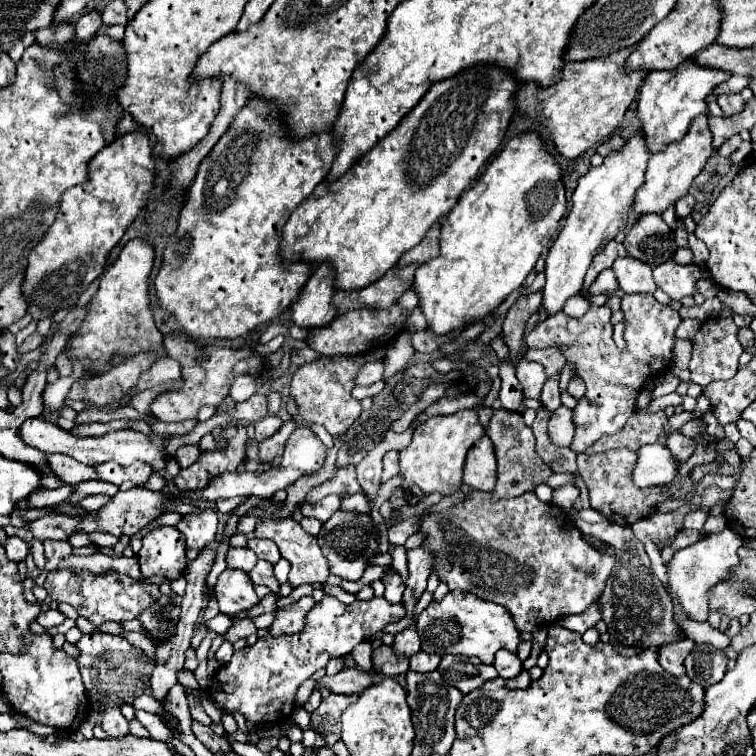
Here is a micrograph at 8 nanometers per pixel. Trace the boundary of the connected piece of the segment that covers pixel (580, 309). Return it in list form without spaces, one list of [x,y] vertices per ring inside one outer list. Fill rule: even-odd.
[[[576,294],[574,298],[568,298],[566,300],[562,312],[568,314],[568,316],[574,316],[574,318],[580,318],[580,316],[584,316],[588,312],[588,308],[590,308],[590,302],[586,300],[586,296]]]

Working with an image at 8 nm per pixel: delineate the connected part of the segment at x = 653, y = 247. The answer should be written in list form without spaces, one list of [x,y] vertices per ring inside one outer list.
[[[656,214],[640,216],[622,244],[632,258],[642,260],[652,268],[670,260],[676,252],[674,232]]]

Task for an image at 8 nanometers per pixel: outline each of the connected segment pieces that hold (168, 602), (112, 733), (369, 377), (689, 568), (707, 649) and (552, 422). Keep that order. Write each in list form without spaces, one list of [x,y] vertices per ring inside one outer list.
[[[162,594],[160,600],[156,602],[156,606],[160,606],[160,608],[146,608],[138,616],[138,620],[150,640],[154,640],[156,644],[162,644],[168,636],[172,636],[172,632],[176,632],[176,624],[180,620],[180,604],[182,604],[180,596]]]
[[[98,704],[100,712],[102,712],[102,730],[108,734],[108,738],[124,738],[128,736],[128,720],[120,714],[120,708],[110,708],[104,704]]]
[[[368,362],[362,366],[362,370],[358,372],[356,384],[360,386],[370,386],[378,380],[382,380],[382,372],[384,372],[384,364],[382,362]]]
[[[726,528],[720,534],[706,534],[696,544],[686,546],[674,554],[674,558],[668,564],[668,580],[670,580],[670,592],[680,600],[684,610],[692,614],[692,620],[706,622],[708,618],[708,590],[722,582],[730,568],[734,568],[740,558],[736,554],[738,546],[742,544],[742,536]]]
[[[696,644],[694,650],[686,656],[686,674],[702,684],[704,688],[720,682],[726,672],[728,656],[724,650],[712,648],[710,644]]]
[[[560,406],[548,420],[548,436],[556,446],[570,446],[574,438],[574,422],[572,422],[572,410],[566,406]]]

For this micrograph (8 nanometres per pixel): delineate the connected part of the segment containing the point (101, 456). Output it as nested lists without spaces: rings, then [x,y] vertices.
[[[28,418],[24,424],[22,424],[22,438],[28,446],[34,446],[46,454],[52,454],[52,452],[58,452],[58,454],[64,454],[64,456],[70,456],[74,460],[78,460],[80,464],[88,464],[88,466],[96,466],[96,464],[104,464],[108,460],[114,460],[118,462],[120,466],[128,466],[132,464],[132,460],[140,460],[140,462],[146,462],[146,464],[152,464],[154,470],[162,470],[166,468],[166,458],[164,458],[164,440],[168,436],[162,436],[162,434],[156,434],[156,432],[150,432],[150,434],[142,434],[142,432],[136,432],[136,430],[116,430],[116,432],[108,432],[104,436],[98,436],[98,438],[78,438],[66,430],[62,430],[60,426],[52,424],[52,422],[44,422],[40,418]]]

